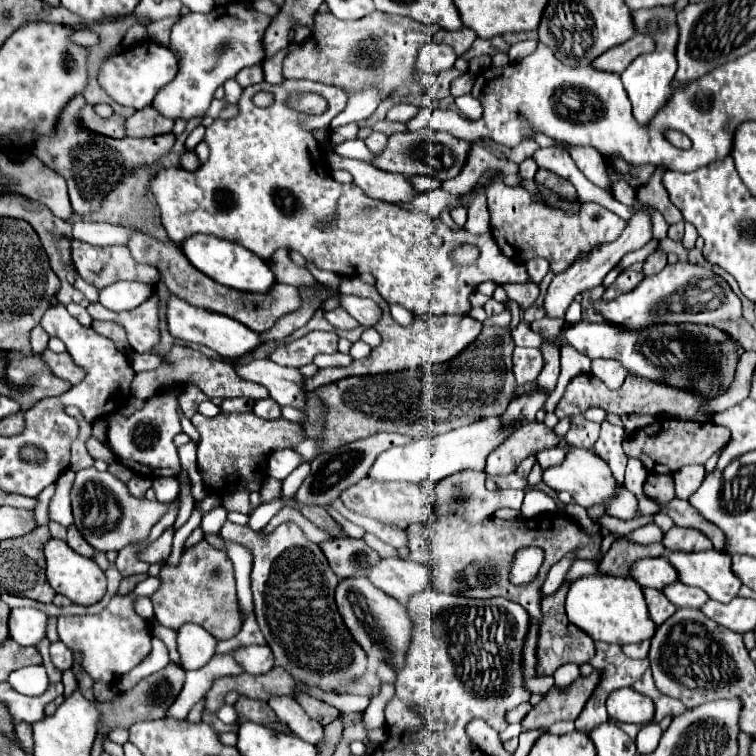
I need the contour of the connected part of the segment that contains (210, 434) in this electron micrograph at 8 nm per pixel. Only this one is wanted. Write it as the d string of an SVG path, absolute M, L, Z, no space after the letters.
M252 412L246 414L218 414L216 418L206 418L202 414L194 414L192 424L198 428L202 440L198 446L198 472L204 480L204 486L208 490L208 494L212 496L224 496L228 492L236 492L236 490L246 490L246 484L252 480L264 480L266 478L266 460L274 450L280 448L292 448L298 442L304 440L302 436L302 428L294 422L288 422L284 418L278 420L262 420Z

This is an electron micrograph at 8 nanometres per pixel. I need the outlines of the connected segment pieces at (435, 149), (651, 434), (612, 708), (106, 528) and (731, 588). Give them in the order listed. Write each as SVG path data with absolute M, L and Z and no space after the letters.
M422 128L416 132L400 132L400 134L392 134L388 138L388 144L384 146L382 152L374 154L372 166L386 170L386 172L398 172L404 176L432 176L438 178L440 182L454 178L464 162L466 162L466 154L470 150L470 142L458 140L448 132L434 132L430 128Z
M662 418L654 424L624 436L622 446L628 458L644 464L648 474L674 474L688 464L704 464L714 452L724 448L730 440L730 430L710 422L684 422L678 418Z
M618 688L606 700L610 720L644 724L654 716L654 704L634 688Z
M86 468L76 472L76 480L70 490L74 526L86 538L86 542L102 552L120 552L130 542L140 542L148 538L150 528L168 510L160 502L150 502L146 498L136 498L128 492L126 484L114 478L110 472L98 472L96 468Z
M668 552L666 558L676 568L678 580L682 584L704 590L712 600L730 602L742 586L730 570L730 556L724 552Z

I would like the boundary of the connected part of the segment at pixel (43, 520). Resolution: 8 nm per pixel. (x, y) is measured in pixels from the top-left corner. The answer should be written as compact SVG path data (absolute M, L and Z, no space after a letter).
M52 484L52 486L48 486L48 488L38 496L38 506L36 506L34 514L36 514L36 520L38 520L40 524L48 524L48 522L50 522L50 518L48 518L48 502L50 502L50 498L54 496L54 490L56 490L56 486Z

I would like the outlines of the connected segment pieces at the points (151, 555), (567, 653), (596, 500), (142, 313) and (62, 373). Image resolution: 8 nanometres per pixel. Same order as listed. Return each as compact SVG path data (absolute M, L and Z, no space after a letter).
M168 528L156 542L152 542L148 548L140 550L138 558L148 562L148 564L154 564L154 562L160 562L160 560L168 558L170 550L172 550L172 536L174 536L174 530Z
M562 586L554 596L548 596L542 600L542 622L540 622L538 646L536 646L536 656L538 656L536 672L538 672L538 676L552 676L556 672L556 668L560 668L562 664L570 664L570 662L586 664L596 654L594 640L586 632L582 632L574 624L570 624L564 614L566 588L568 586Z
M568 446L568 452L566 452L566 458L564 458L562 464L542 470L542 482L546 486L550 486L552 490L556 490L556 492L562 492L562 490L570 492L574 502L584 506L584 508L594 506L594 504L606 504L610 516L616 516L620 520L638 518L638 514L636 514L636 508L638 508L636 496L630 490L626 490L626 488L622 488L614 482L608 464L602 458L598 458L592 450L578 448L578 446Z
M152 296L130 312L112 312L102 304L90 304L88 314L92 320L116 322L126 330L126 338L136 352L150 352L158 344L158 298Z
M46 350L44 358L46 358L44 362L54 370L54 374L58 378L64 378L64 380L70 380L72 384L78 384L86 376L86 370L78 368L68 354L56 354L52 350Z

